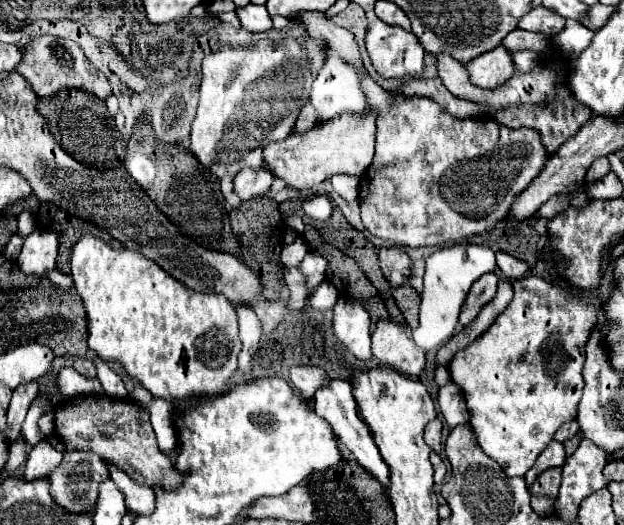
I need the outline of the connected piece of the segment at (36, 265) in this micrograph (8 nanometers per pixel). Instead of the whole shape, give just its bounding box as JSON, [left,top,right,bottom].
[18,229,58,277]

